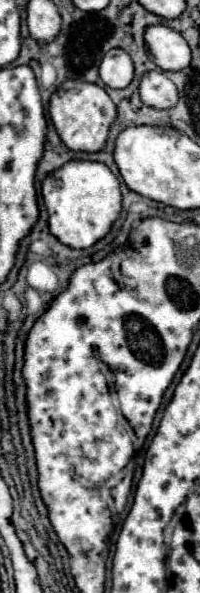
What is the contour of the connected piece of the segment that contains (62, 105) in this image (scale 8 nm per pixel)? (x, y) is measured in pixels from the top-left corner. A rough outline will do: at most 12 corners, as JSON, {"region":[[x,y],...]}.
{"region":[[65,80],[49,100],[63,144],[101,150],[117,114],[97,84]]}

